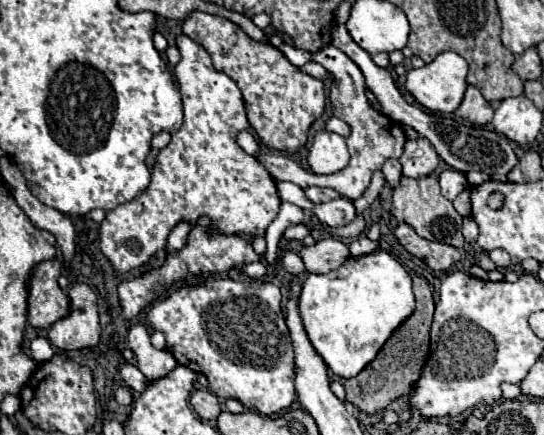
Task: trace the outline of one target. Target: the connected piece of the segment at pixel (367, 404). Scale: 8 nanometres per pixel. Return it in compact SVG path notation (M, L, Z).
M412 273L412 289L416 297L416 309L414 313L402 321L402 325L392 333L392 337L386 341L386 345L380 349L378 357L362 369L352 379L344 379L342 385L346 387L346 397L348 401L358 407L362 413L378 413L386 409L394 399L410 395L414 383L420 379L422 367L428 357L428 347L430 347L430 325L432 325L432 315L434 315L434 297L428 287L428 281L420 275Z

